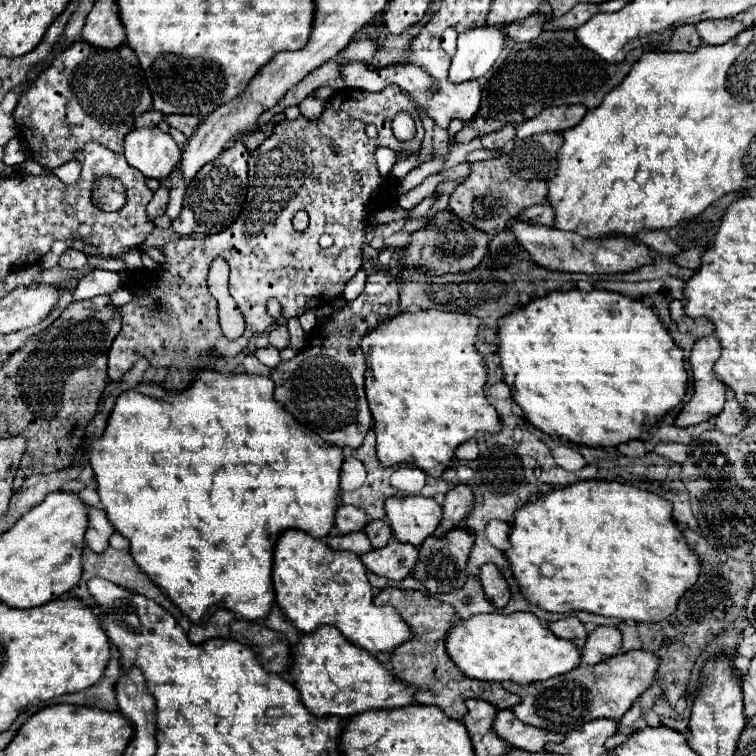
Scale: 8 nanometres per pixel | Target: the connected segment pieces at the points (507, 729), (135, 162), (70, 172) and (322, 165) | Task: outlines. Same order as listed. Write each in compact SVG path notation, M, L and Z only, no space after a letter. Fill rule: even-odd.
M498 711L494 717L494 731L504 739L510 747L518 747L524 751L540 751L548 741L562 741L562 735L550 733L544 729L536 729L532 725L524 725L514 717L512 711Z
M158 127L134 129L124 139L126 161L146 177L164 179L180 161L180 147Z
M68 161L68 163L60 165L58 169L47 168L47 172L58 177L66 185L74 185L80 177L80 167L82 167L80 161Z
M388 85L386 89L378 93L362 91L362 89L340 89L336 91L328 101L324 111L318 119L306 119L300 115L294 121L280 121L274 125L272 135L250 153L248 159L248 195L244 209L240 217L234 221L232 227L224 229L222 233L208 235L204 239L192 239L192 237L180 237L176 241L170 241L164 245L164 253L168 257L166 265L160 265L160 273L144 273L136 271L130 277L130 283L126 285L132 289L134 299L128 305L122 305L118 311L122 315L122 329L118 337L114 339L110 353L108 353L108 375L110 379L118 381L140 357L146 357L150 365L154 367L168 367L168 375L164 379L166 389L184 389L192 381L192 371L202 367L212 367L210 361L204 361L208 351L218 351L220 355L238 355L246 345L248 339L256 333L266 331L274 319L266 311L266 303L270 297L276 297L282 305L282 315L286 319L298 317L310 307L322 307L334 301L338 295L342 295L344 285L348 279L356 275L356 271L362 267L362 247L364 247L364 227L366 227L366 205L370 199L374 199L374 207L386 207L392 203L392 183L386 181L386 193L378 191L378 185L382 183L378 169L376 169L376 157L374 149L378 145L396 149L396 151L420 151L424 137L424 129L418 117L416 105L396 87ZM406 111L416 123L416 135L410 141L396 139L392 131L394 117ZM366 125L376 125L380 137L370 139L366 135ZM298 209L304 209L310 215L310 225L306 231L296 233L292 229L292 217ZM320 235L332 235L334 245L330 249L322 249L318 245ZM214 257L224 257L230 265L230 295L234 297L236 305L240 307L246 331L242 337L230 341L224 337L220 323L218 323L218 303L208 293L206 275L208 267Z

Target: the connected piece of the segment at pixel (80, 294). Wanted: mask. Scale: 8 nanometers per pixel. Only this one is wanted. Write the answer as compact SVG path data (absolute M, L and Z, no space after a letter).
M94 269L92 273L86 275L84 281L78 283L72 299L80 301L80 299L90 299L100 293L114 293L118 287L120 287L120 277L116 273L104 271L104 269Z

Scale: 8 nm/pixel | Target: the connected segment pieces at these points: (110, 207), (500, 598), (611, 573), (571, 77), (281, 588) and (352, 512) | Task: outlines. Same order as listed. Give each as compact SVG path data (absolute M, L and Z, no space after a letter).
M101 177L95 185L93 193L94 203L104 211L116 211L120 205L124 205L124 187L120 181L109 177Z
M482 565L480 567L480 585L486 593L486 599L496 607L502 609L508 599L510 599L510 589L506 585L506 581L502 579L500 571L496 569L496 565Z
M580 481L580 483L572 483L572 485L564 485L564 487L556 487L544 495L538 495L534 501L528 501L528 505L522 505L516 513L514 519L510 523L510 535L508 535L510 547L504 551L508 563L510 563L510 571L512 577L516 581L516 585L520 587L520 593L524 595L524 599L532 605L542 607L544 611L554 611L554 613L572 613L572 611L588 611L588 613L596 613L596 615L604 615L604 617L616 617L616 619L624 619L624 621L646 621L646 623L654 623L654 621L662 621L666 617L670 617L676 609L678 599L684 595L686 589L690 589L700 573L700 561L698 557L688 549L680 529L674 525L672 519L672 503L638 487L626 485L626 483L612 483L612 481Z
M572 29L548 31L530 43L514 43L510 53L498 61L484 81L480 113L456 133L452 145L470 143L474 137L498 131L506 123L522 123L552 105L584 105L586 109L594 109L626 77L626 71L618 69L620 65L606 63L586 49Z
M286 529L280 533L276 545L274 545L274 565L272 565L272 581L274 581L274 591L276 591L276 601L284 615L294 623L296 629L310 633L316 629L316 625L334 625L340 629L340 633L360 649L366 649L370 653L378 651L392 651L394 647L402 645L412 637L408 631L410 627L400 619L396 609L392 607L376 607L372 603L372 587L366 577L364 563L356 553L347 551L336 551L327 544L310 537L308 533L300 529Z
M342 505L336 509L336 519L334 519L334 527L340 535L344 533L352 533L352 531L360 531L364 529L364 525L368 523L366 513L358 507L352 505Z

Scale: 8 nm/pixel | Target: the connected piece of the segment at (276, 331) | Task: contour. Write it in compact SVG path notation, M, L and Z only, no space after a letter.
M276 325L268 331L268 343L276 349L284 349L288 345L288 327L286 325Z

